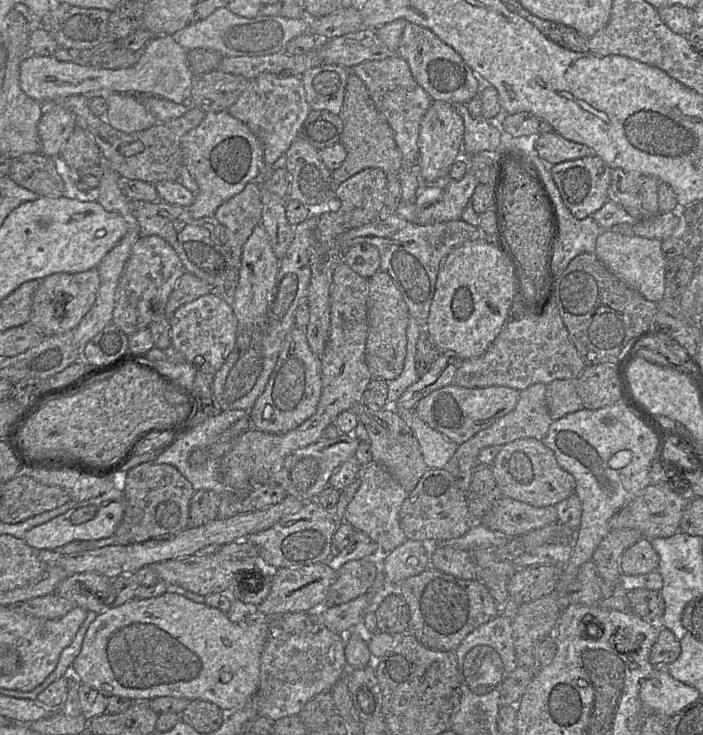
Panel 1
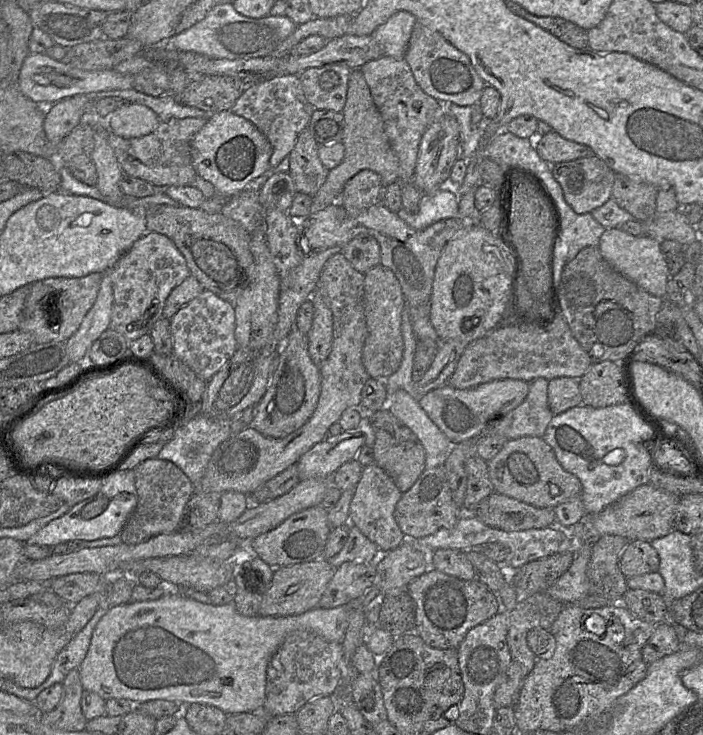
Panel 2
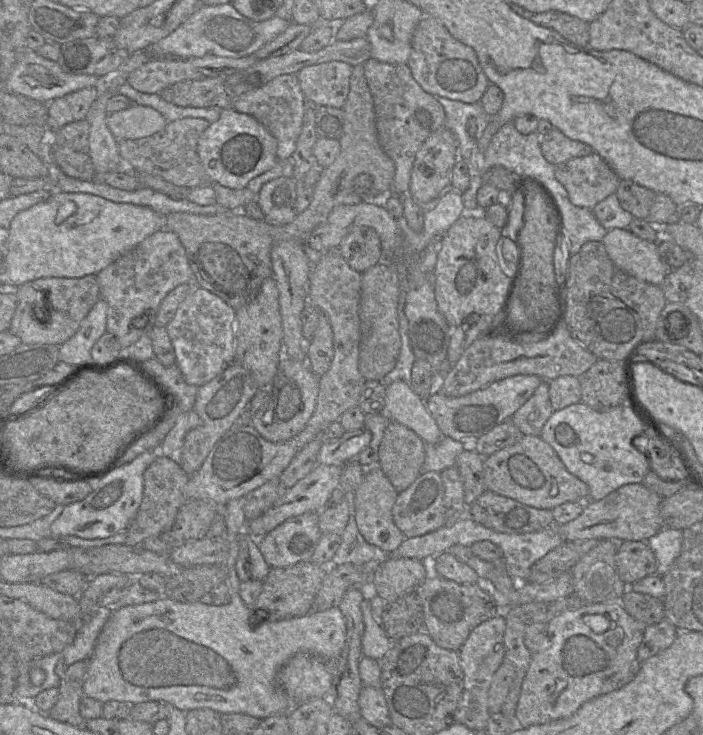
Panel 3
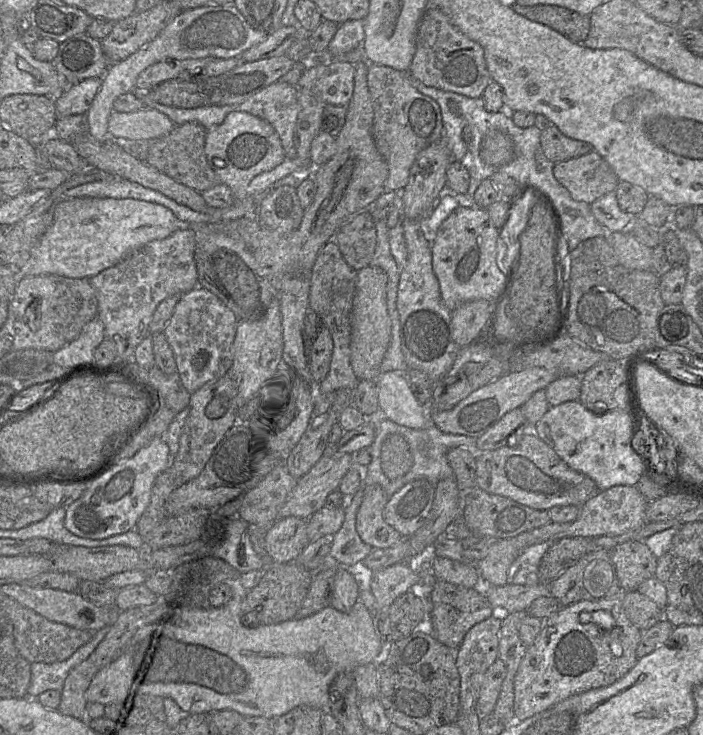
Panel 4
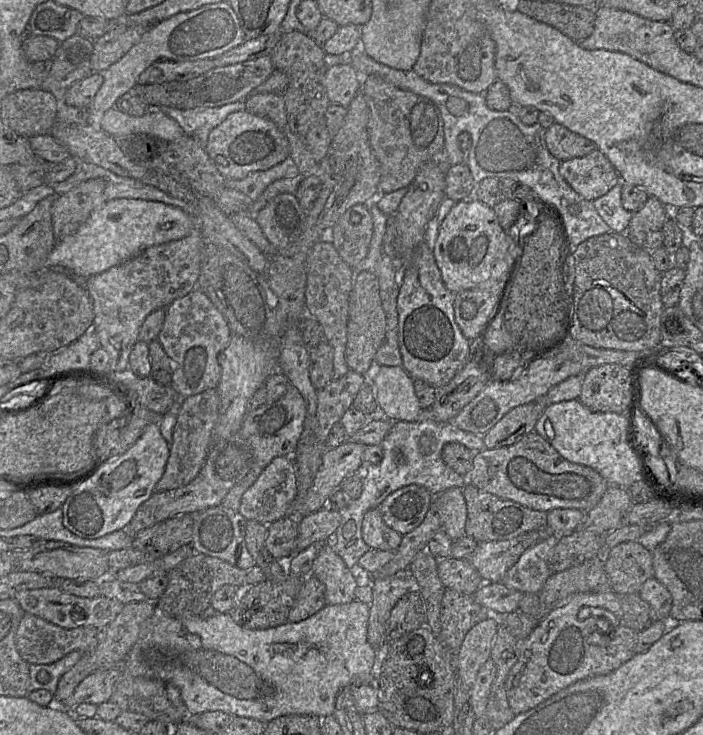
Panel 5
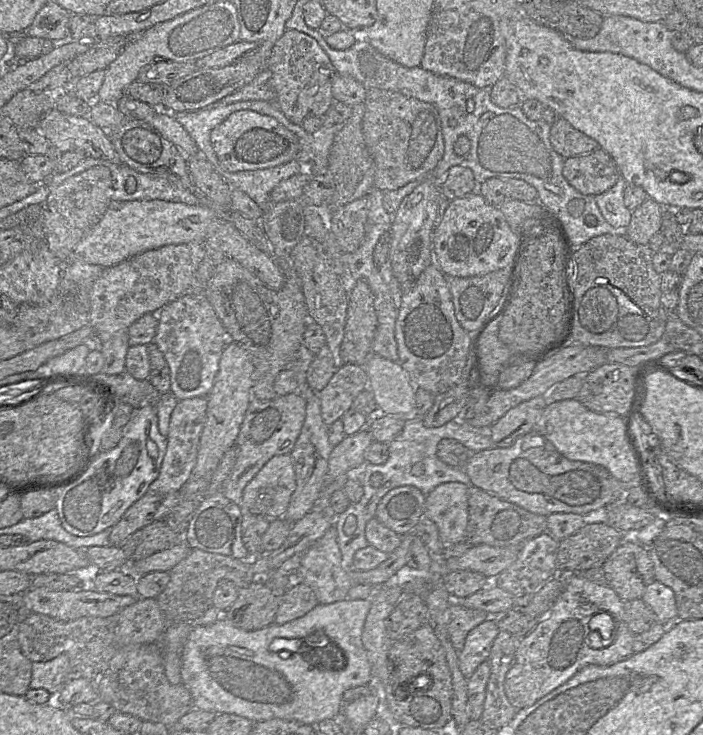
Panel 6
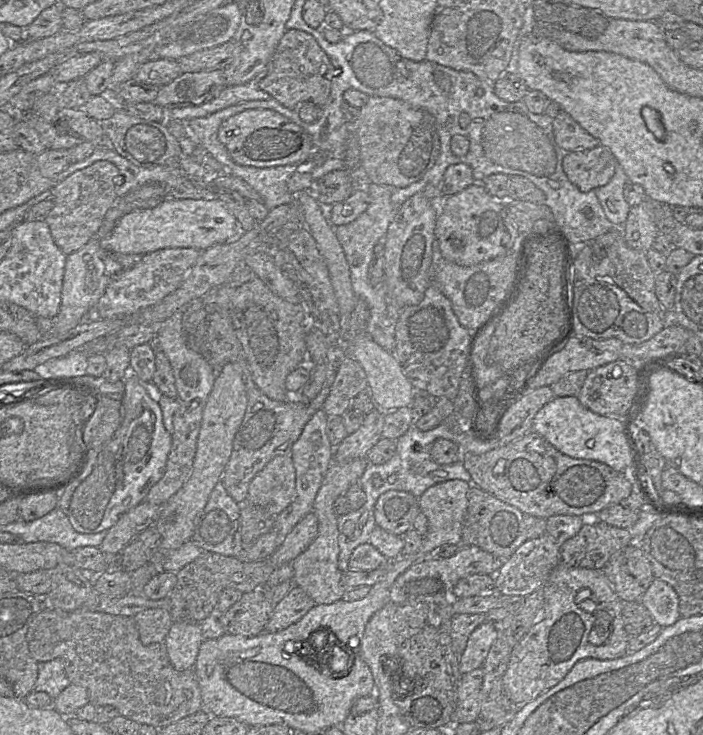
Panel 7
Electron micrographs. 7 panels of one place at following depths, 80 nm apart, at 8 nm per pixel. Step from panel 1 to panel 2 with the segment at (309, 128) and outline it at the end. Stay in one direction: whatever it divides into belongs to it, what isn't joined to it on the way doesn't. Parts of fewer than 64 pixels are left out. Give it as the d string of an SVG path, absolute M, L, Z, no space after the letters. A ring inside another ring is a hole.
M313 109L307 128L319 146L341 142L343 113Z

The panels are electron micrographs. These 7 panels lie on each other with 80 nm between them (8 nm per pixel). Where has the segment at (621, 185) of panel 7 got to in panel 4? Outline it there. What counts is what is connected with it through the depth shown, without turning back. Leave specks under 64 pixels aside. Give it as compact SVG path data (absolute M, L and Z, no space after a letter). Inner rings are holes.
M616 191L609 192L590 204L597 221L607 232L628 231L635 216L625 213L618 205Z

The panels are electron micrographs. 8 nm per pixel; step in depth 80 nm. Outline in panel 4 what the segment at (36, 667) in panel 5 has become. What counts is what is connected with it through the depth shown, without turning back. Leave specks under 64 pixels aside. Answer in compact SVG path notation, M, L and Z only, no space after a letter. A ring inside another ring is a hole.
M90 640L63 661L30 663L31 679L26 696L35 699L46 690L62 690L68 672L84 661L93 650L93 640Z

